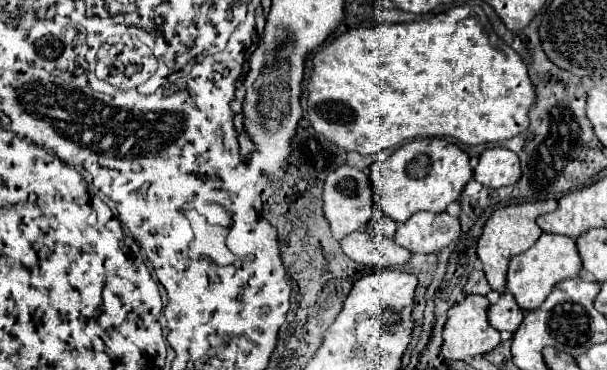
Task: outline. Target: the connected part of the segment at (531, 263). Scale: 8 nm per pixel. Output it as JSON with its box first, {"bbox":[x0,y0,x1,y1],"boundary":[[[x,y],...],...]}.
{"bbox":[506,233,582,311],"boundary":[[[542,233],[540,239],[528,251],[516,255],[510,261],[506,273],[506,291],[516,299],[522,311],[532,311],[534,307],[540,307],[544,303],[546,295],[552,291],[556,283],[560,283],[562,279],[578,277],[580,269],[582,263],[578,259],[578,249],[574,247],[574,241],[570,237]]]}

